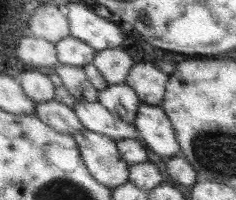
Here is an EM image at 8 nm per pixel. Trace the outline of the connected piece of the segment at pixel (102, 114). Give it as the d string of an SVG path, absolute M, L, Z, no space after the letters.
M77 101L73 107L79 123L83 129L89 129L93 133L101 133L109 137L111 141L117 139L139 139L137 131L133 125L127 125L125 121L117 119L113 113L109 113L101 103L87 103L87 101Z

